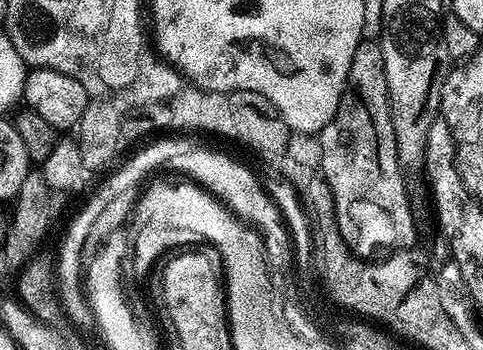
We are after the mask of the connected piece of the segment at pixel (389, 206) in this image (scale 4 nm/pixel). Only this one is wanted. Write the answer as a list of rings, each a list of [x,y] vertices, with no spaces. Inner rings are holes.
[[[363,40],[360,46],[354,51],[354,59],[350,63],[350,75],[348,76],[348,86],[344,89],[342,99],[338,103],[338,111],[334,119],[330,119],[327,127],[318,135],[318,148],[320,147],[320,161],[318,157],[318,167],[322,172],[322,179],[330,187],[332,198],[336,204],[336,222],[338,223],[338,233],[348,245],[349,251],[355,253],[361,259],[380,259],[393,251],[408,251],[413,248],[416,241],[416,221],[412,218],[412,205],[408,202],[408,189],[404,186],[405,174],[400,167],[398,151],[394,143],[394,127],[390,119],[390,107],[388,106],[388,92],[386,91],[386,67],[382,63],[382,51],[375,40]]]

